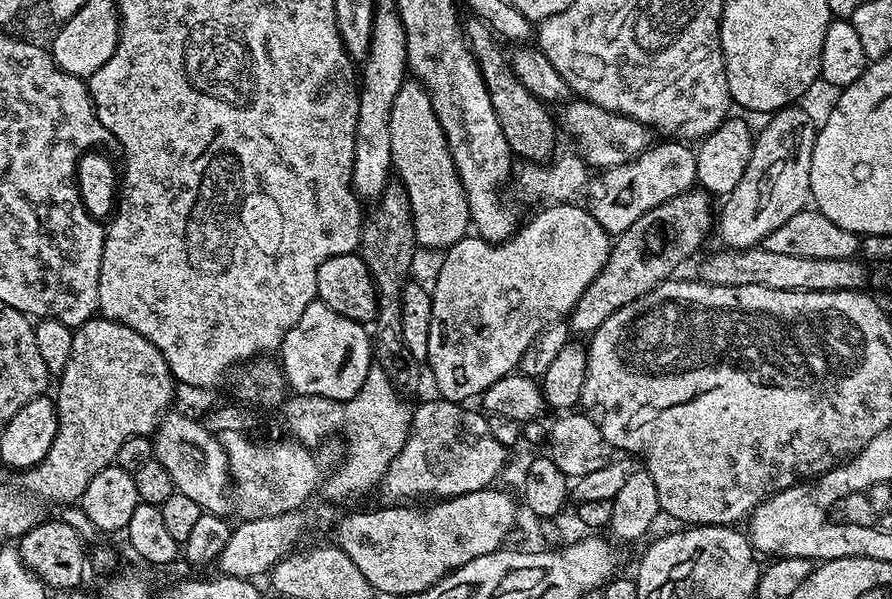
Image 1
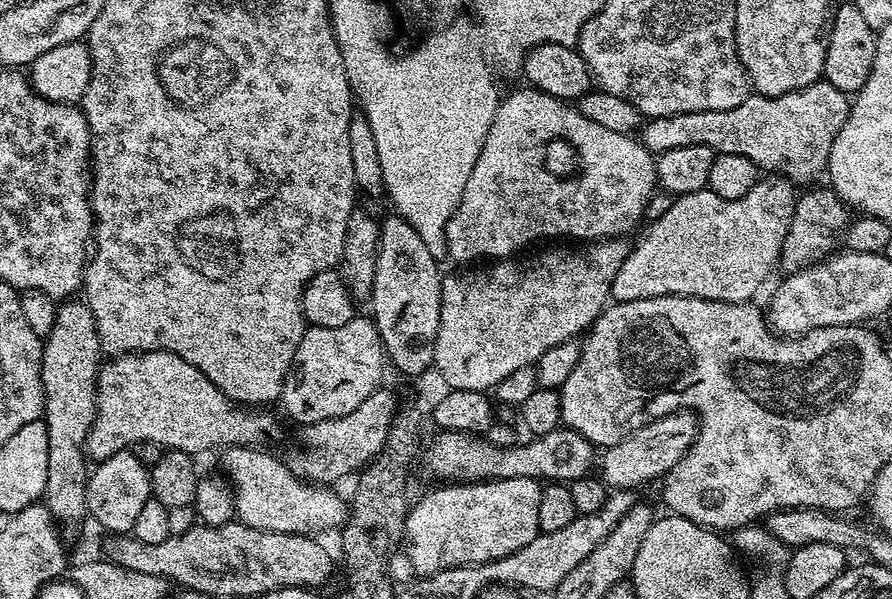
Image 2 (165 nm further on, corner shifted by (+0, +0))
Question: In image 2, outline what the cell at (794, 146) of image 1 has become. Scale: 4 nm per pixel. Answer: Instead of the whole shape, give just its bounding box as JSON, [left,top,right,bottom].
[611,174,797,304]

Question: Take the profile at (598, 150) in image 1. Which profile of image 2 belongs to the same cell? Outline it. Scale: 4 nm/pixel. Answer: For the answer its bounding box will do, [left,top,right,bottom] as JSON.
[638,78,849,186]

